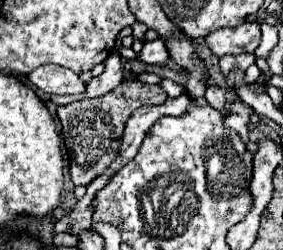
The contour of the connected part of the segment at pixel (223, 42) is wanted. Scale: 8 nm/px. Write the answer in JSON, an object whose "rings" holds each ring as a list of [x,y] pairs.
{"rings":[[[243,23],[233,29],[217,29],[203,39],[209,45],[211,53],[217,57],[255,53],[261,41],[261,29],[259,23]]]}

